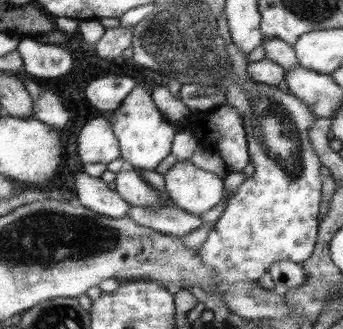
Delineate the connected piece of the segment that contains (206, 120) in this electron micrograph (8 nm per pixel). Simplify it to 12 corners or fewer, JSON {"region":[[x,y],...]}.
{"region":[[224,104],[190,112],[180,125],[213,147],[229,172],[242,172],[243,119]]}

